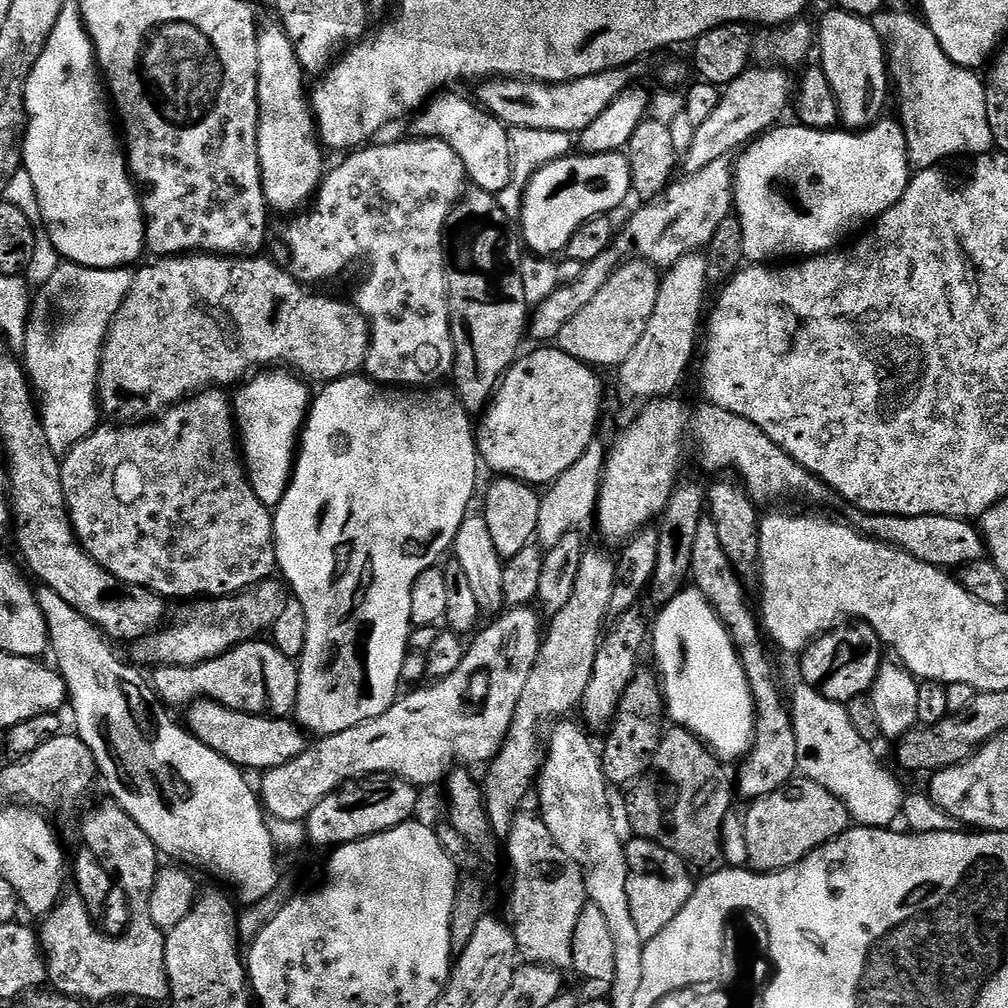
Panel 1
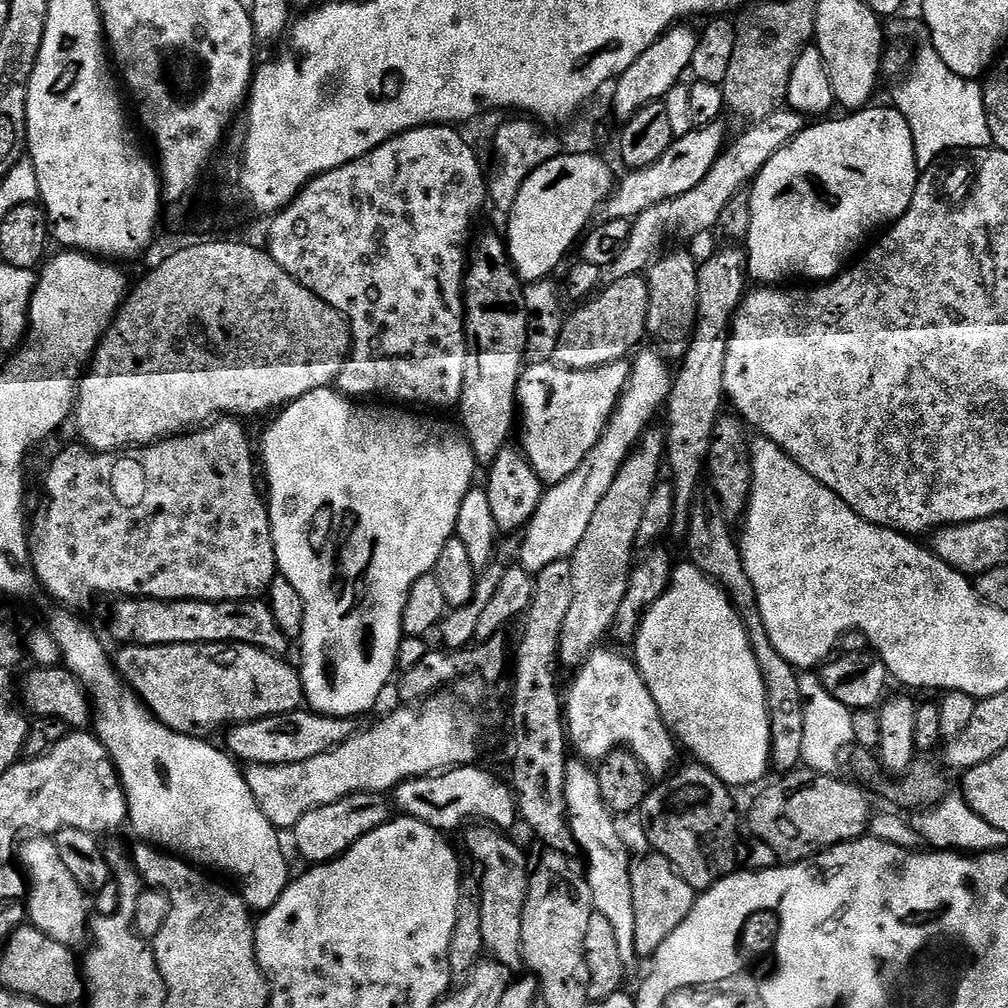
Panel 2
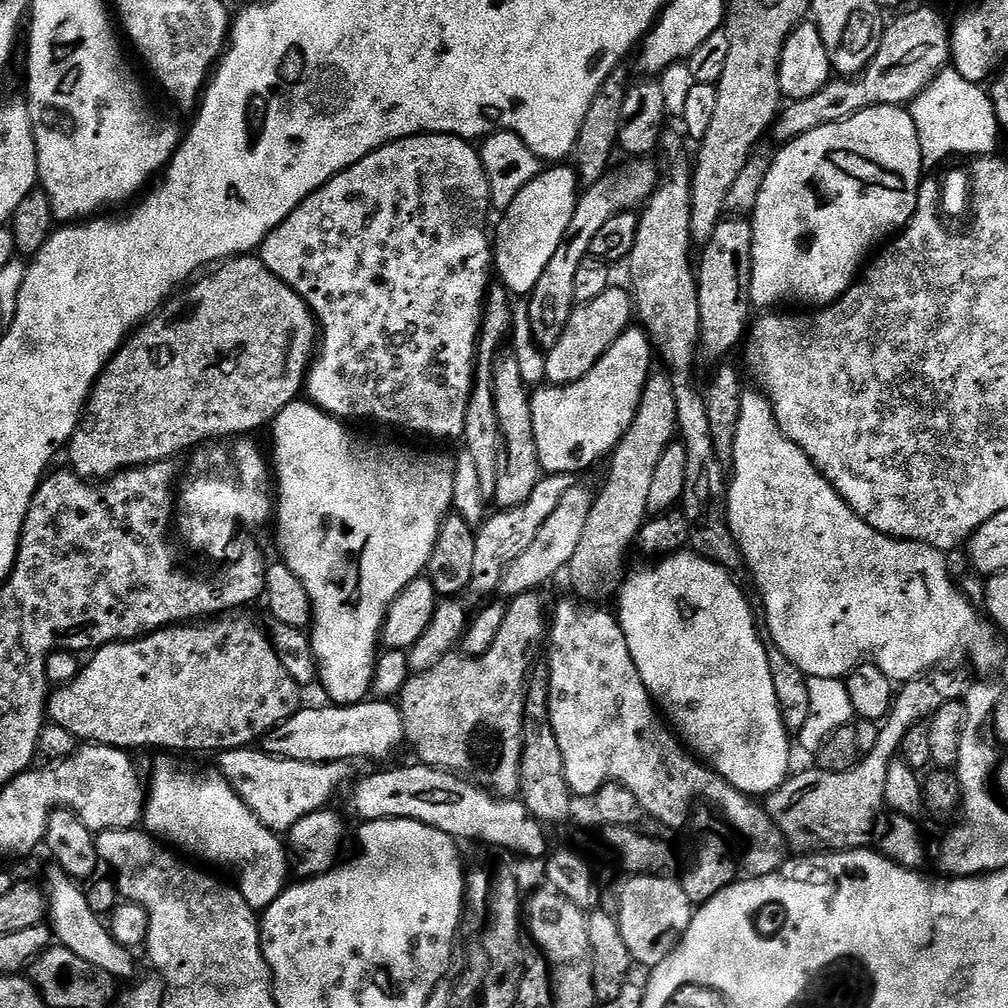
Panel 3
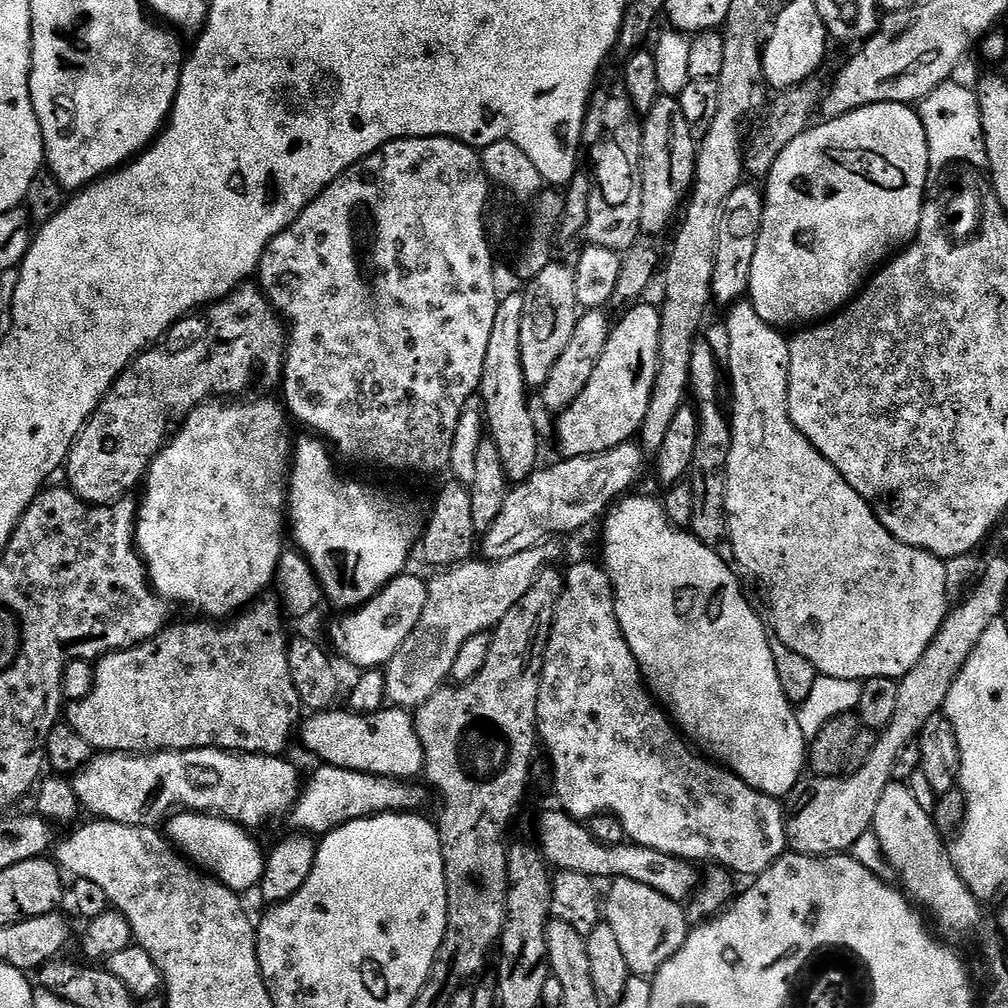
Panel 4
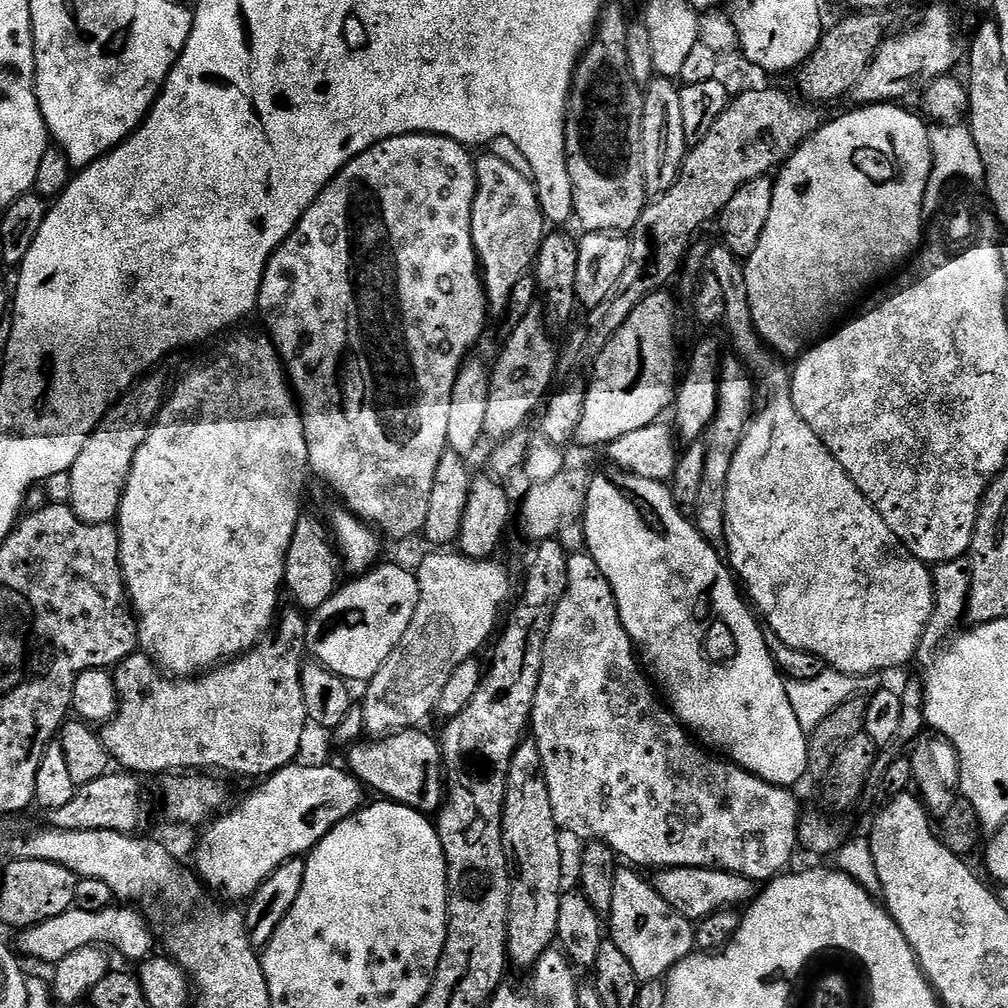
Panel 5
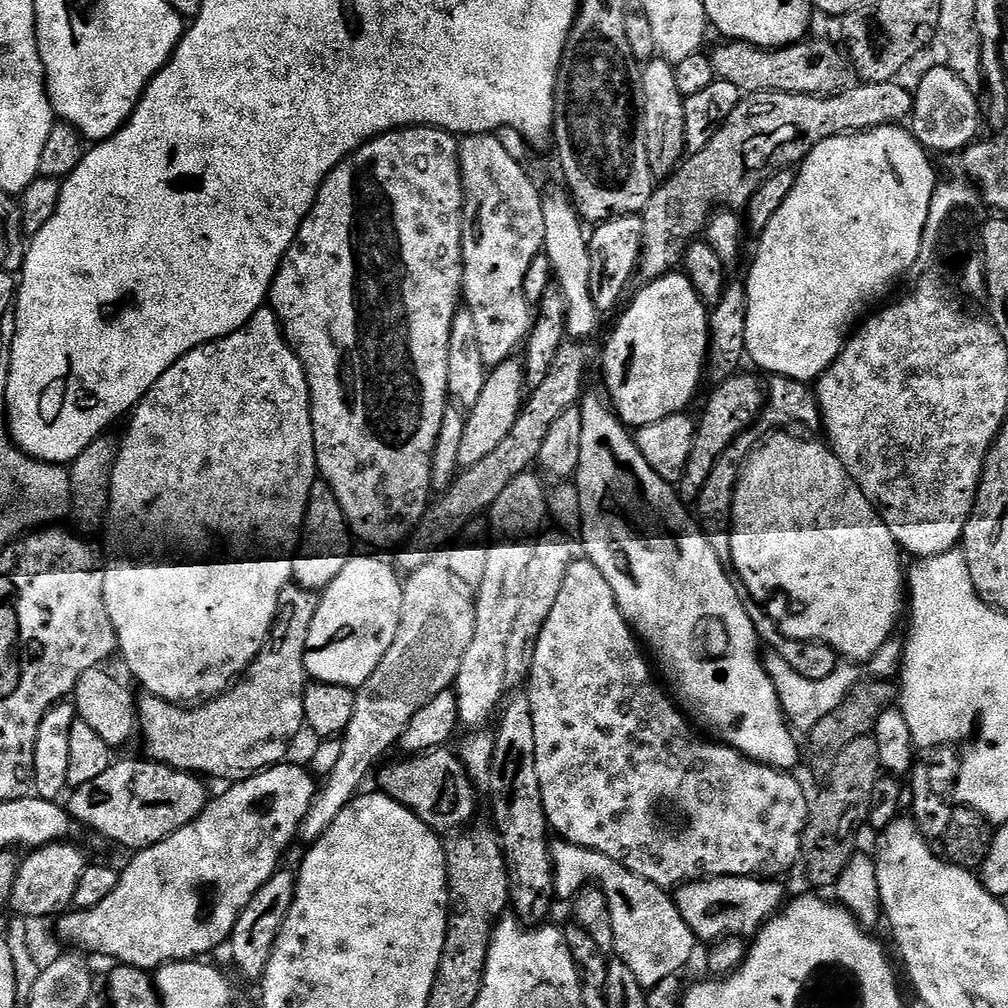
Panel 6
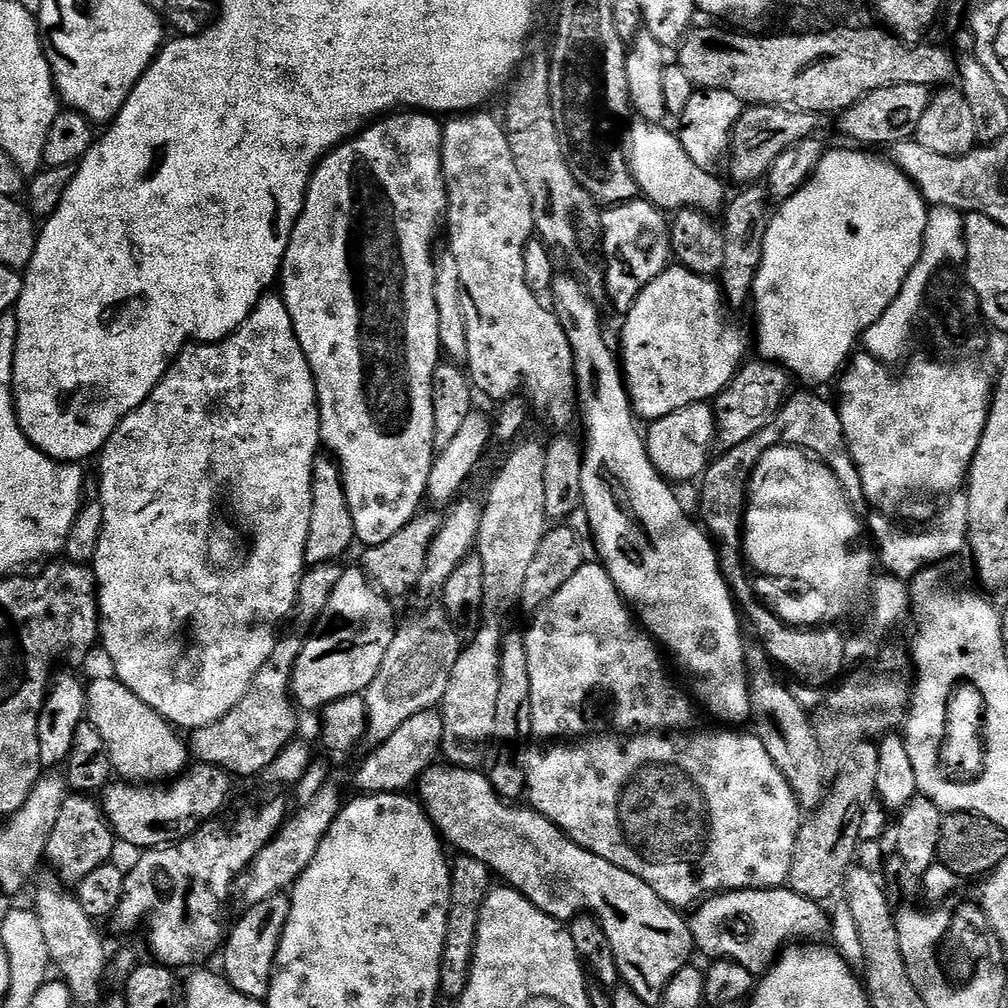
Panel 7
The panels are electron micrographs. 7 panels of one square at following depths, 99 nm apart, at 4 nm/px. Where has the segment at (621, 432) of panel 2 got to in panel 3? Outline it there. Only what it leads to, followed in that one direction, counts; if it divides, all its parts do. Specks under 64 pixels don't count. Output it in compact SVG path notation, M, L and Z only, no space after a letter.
M569 486L566 494L562 494L562 502L558 502L558 510L546 518L542 530L538 530L538 538L530 542L529 548L506 570L499 586L505 597L521 596L524 592L534 592L543 589L543 584L548 584L556 575L567 569L568 563L574 558L574 550L582 538L582 530L586 527L586 518L590 514L590 506L594 499L593 493L588 493L584 488Z

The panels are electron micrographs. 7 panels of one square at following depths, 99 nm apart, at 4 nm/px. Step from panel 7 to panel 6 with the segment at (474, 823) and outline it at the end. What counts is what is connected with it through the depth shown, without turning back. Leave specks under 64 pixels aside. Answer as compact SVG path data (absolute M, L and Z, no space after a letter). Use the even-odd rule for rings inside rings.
M447 747L434 748L431 752L412 754L404 758L408 760L396 760L393 764L385 763L379 769L379 787L384 795L406 806L424 825L437 834L452 831L455 833L471 825L472 815L476 812L477 785L472 783L459 755L455 751L448 751ZM563 838L552 844L552 867L556 870L556 895L561 901L571 901L583 888L595 884L604 891L610 902L618 959L634 970L644 989L658 986L662 978L683 973L698 941L682 914L678 914L675 899L665 889L626 870L626 866L614 862L614 858L570 844Z

